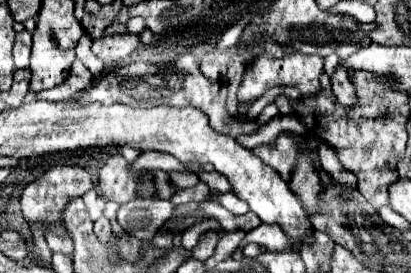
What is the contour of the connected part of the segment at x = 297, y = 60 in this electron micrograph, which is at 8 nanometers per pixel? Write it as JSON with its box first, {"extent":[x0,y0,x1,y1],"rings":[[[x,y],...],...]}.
{"extent":[239,53,323,103],"rings":[[[293,53],[293,55],[285,55],[283,59],[267,59],[267,57],[257,57],[247,73],[245,79],[239,87],[239,103],[243,101],[255,101],[257,97],[261,97],[267,89],[277,87],[277,85],[295,85],[301,95],[315,95],[321,91],[319,87],[319,73],[323,71],[323,57],[319,55],[303,55],[303,53]]]}

